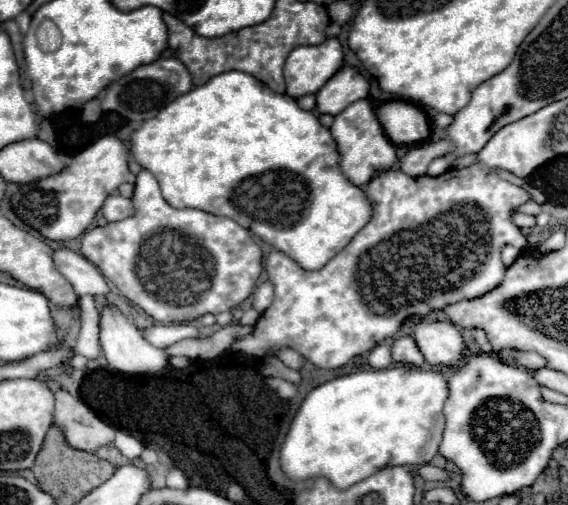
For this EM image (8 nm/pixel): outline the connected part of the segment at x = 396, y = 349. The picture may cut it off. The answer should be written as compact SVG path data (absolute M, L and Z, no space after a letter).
M412 336L396 338L396 342L392 346L392 358L394 358L394 362L412 364L416 368L424 366L424 356L422 356L422 352L420 352L420 348Z

